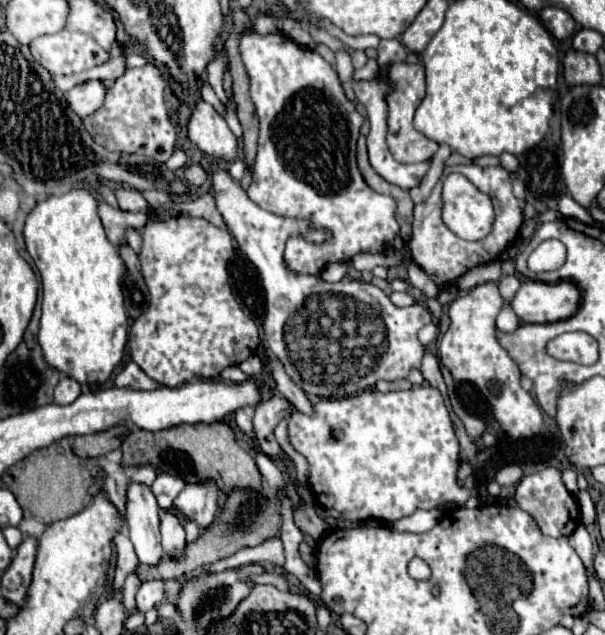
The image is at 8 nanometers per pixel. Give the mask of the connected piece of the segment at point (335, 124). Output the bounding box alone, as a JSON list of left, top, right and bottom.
[240,33,400,275]

